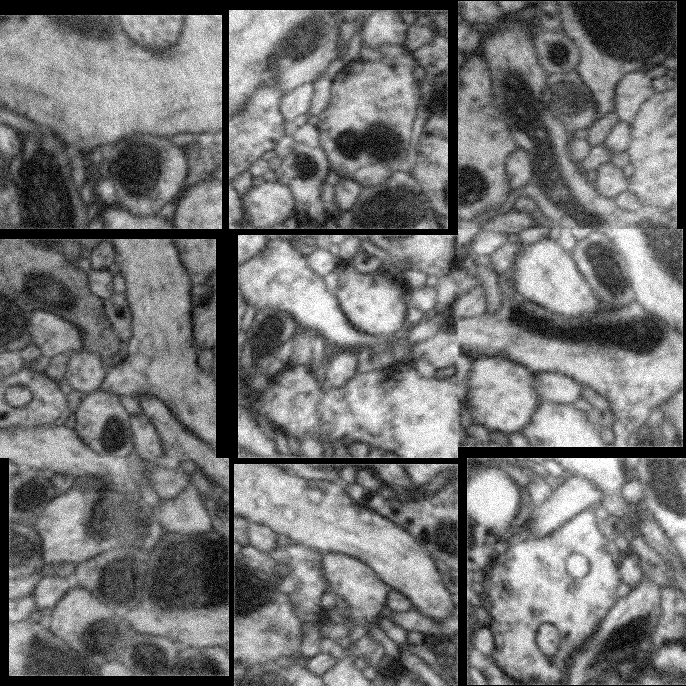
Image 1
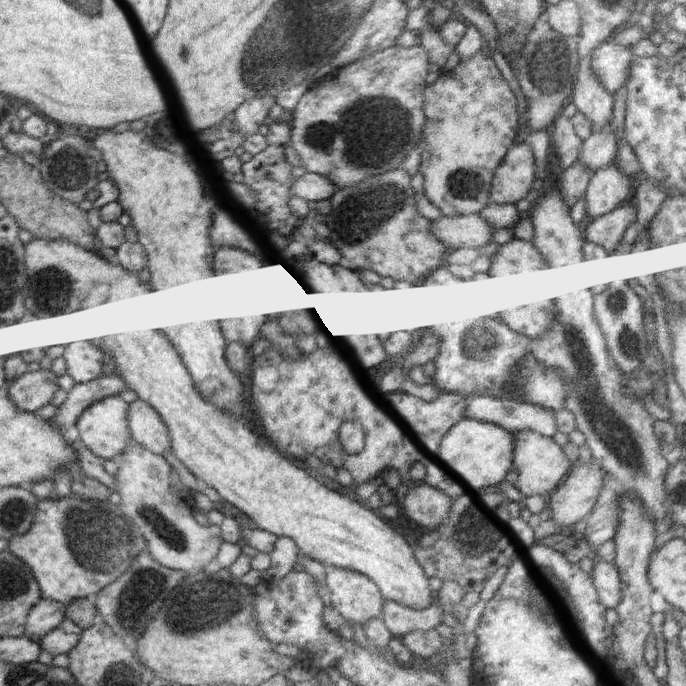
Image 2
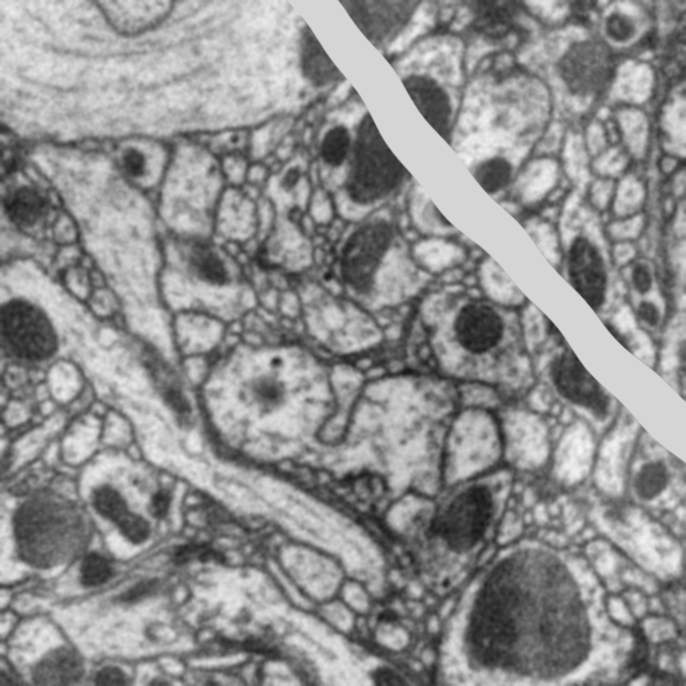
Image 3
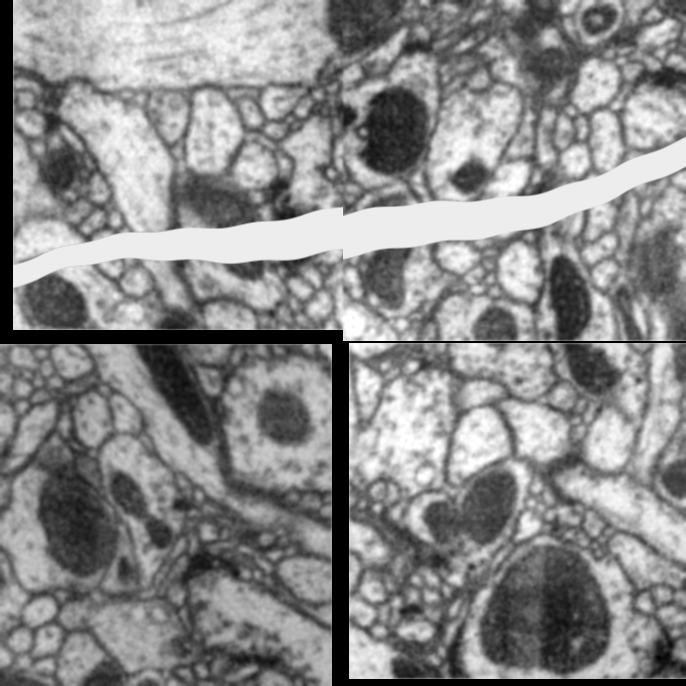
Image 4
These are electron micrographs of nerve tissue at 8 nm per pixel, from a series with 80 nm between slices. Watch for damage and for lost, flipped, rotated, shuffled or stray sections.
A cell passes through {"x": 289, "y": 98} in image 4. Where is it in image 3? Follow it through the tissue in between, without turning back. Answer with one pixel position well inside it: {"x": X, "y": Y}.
{"x": 262, "y": 141}

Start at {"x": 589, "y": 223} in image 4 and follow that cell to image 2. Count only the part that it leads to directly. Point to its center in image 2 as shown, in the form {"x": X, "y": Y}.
{"x": 608, "y": 187}

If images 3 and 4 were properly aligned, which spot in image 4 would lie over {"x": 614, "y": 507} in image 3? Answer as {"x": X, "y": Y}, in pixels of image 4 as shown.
{"x": 645, "y": 506}

